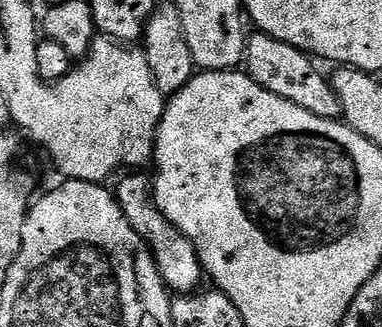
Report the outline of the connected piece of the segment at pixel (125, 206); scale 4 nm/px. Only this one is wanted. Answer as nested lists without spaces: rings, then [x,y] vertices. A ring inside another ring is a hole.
[[[127,174],[122,177],[119,188],[117,187],[117,199],[125,218],[137,230],[137,234],[146,242],[151,250],[151,256],[155,260],[157,270],[161,274],[163,283],[175,294],[190,294],[200,287],[205,280],[203,263],[195,249],[195,243],[181,232],[161,212],[153,195],[153,180],[147,174]]]

